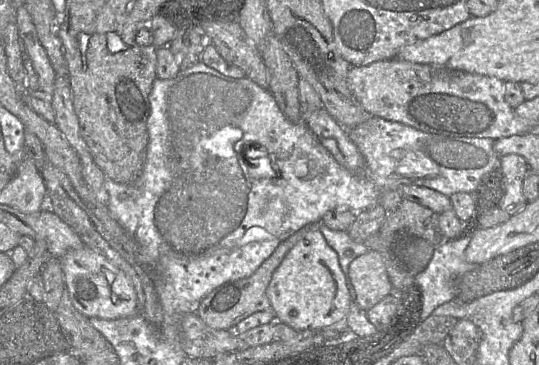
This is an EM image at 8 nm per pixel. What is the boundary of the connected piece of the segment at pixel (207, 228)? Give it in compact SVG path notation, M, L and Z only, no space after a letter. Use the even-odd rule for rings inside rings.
M201 60L187 69L180 70L174 78L160 79L156 77L149 94L149 103L150 112L147 121L149 141L142 174L130 184L117 183L107 178L106 188L110 195L108 208L111 214L136 238L145 254L149 257L149 266L155 277L155 288L163 312L167 315L185 316L190 313L196 313L200 301L211 291L227 282L251 276L270 257L282 241L306 226L322 224L323 215L330 210L348 209L354 212L367 210L378 204L381 193L384 190L398 190L404 185L424 186L448 197L454 193L474 194L477 191L479 196L487 185L488 176L494 172L501 171L499 169L500 157L494 151L494 140L491 138L433 134L399 122L372 116L360 125L347 130L349 138L357 146L366 161L365 177L359 177L341 166L334 159L304 121L289 121L278 107L269 89L262 88L247 76L239 79L228 77L205 65ZM260 156L267 157L269 165L266 165L266 167L262 165L251 167L247 160Z

